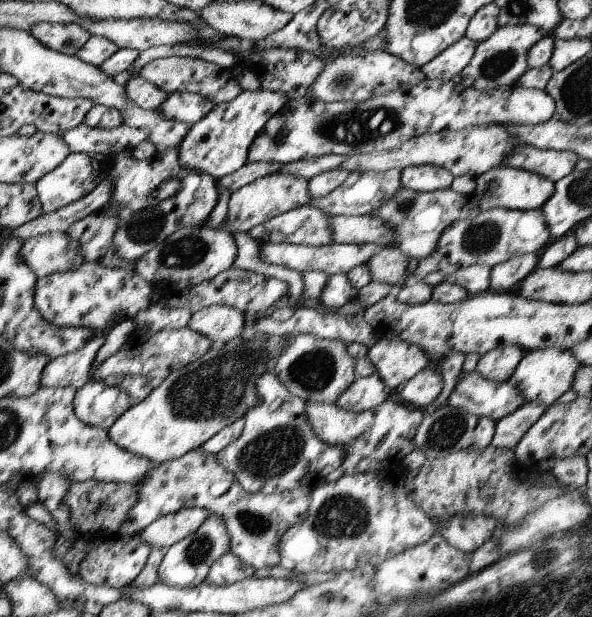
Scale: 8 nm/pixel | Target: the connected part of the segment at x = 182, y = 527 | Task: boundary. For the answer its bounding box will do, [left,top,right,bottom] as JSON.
[139,507,208,549]

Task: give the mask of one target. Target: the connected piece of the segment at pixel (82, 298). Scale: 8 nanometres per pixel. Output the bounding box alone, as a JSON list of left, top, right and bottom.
[33,261,152,338]

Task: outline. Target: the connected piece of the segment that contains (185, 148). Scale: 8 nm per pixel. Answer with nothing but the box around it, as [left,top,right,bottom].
[179,89,288,181]

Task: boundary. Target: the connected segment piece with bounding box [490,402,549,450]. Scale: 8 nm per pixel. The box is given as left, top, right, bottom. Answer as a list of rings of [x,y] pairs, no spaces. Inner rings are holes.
[[[524,402],[517,410],[513,410],[511,414],[507,414],[507,416],[494,422],[494,432],[490,445],[495,448],[512,450],[513,446],[517,444],[517,440],[529,430],[531,424],[547,408],[549,407],[536,402]]]

